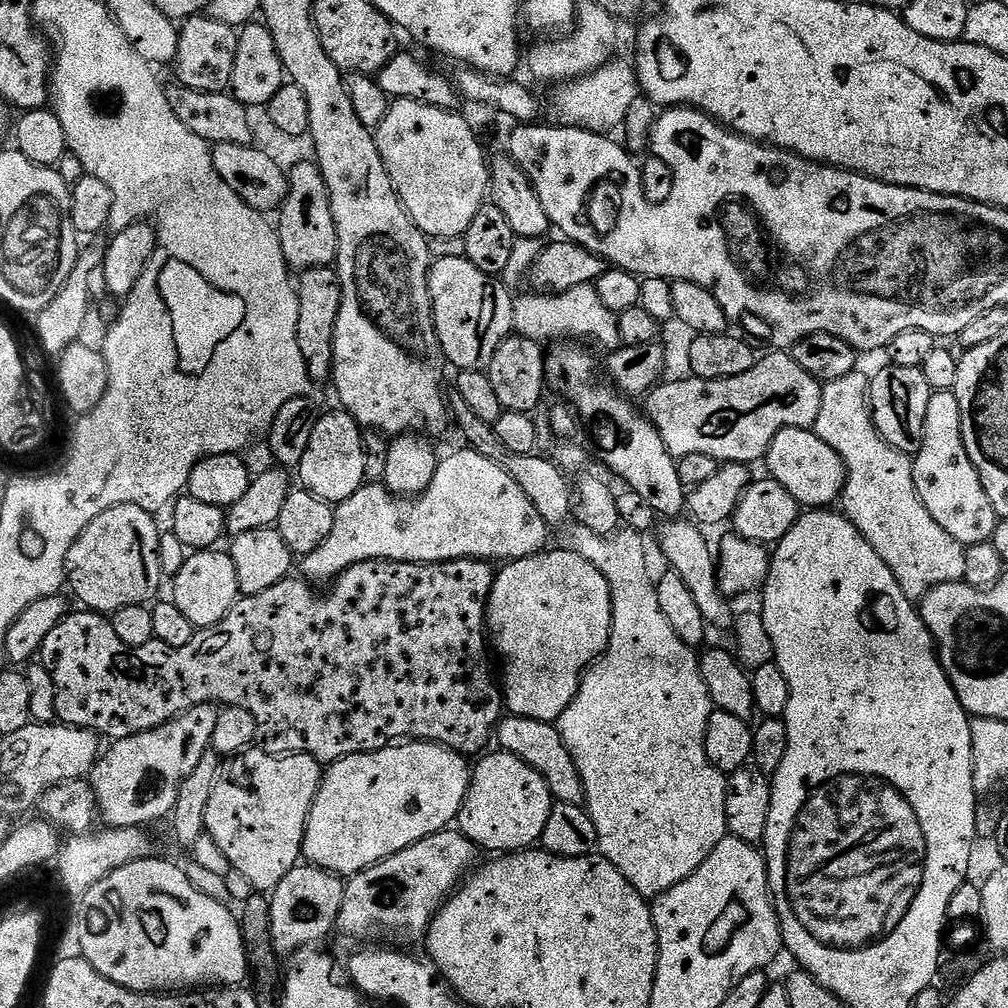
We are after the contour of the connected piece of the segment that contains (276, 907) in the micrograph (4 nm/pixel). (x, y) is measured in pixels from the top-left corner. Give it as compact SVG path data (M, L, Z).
M298 866L278 882L278 886L270 893L270 918L272 919L272 941L277 953L295 954L311 949L319 940L327 938L336 928L336 919L342 910L342 898L344 897L345 881L325 868L314 868L311 866Z

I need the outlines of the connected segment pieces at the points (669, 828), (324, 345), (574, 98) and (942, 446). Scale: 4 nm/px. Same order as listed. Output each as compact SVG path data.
M575 522L569 523L561 532L564 533L560 536L559 547L563 551L576 552L582 558L586 558L586 562L590 562L590 566L594 566L602 574L602 578L606 578L612 591L612 631L608 633L606 650L600 655L599 660L584 673L578 686L578 694L574 694L570 706L566 706L566 710L559 718L560 737L566 750L570 750L570 758L574 758L574 766L578 766L578 774L584 783L584 804L588 817L594 822L599 855L609 860L626 878L626 882L630 882L630 886L634 886L634 890L638 890L640 896L655 898L666 890L678 886L678 882L690 878L690 874L694 874L694 870L698 870L698 866L702 866L702 862L706 862L706 858L710 858L714 846L718 846L718 842L722 842L725 836L729 835L726 822L728 776L719 772L706 754L706 726L710 722L710 714L714 711L714 705L706 690L706 682L700 673L697 653L692 646L686 645L682 638L674 632L674 628L670 626L670 621L666 619L658 604L656 585L650 582L649 575L646 574L645 551L643 550L645 537L626 527L621 527L608 536L603 536L594 534L594 530L589 530L587 526Z
M335 267L311 268L309 272L299 273L296 297L298 298L298 350L302 350L306 370L313 382L327 381L332 375L334 330L338 322L338 310L342 306L342 286Z
M621 58L612 60L586 76L557 83L551 90L552 108L561 125L603 134L612 134L615 128L617 131L623 125L634 98L642 94L635 67Z
M955 391L933 392L930 406L926 406L926 426L922 434L922 450L918 450L912 461L914 470L914 486L918 490L918 498L922 498L922 506L930 510L930 518L965 546L969 544L987 544L996 532L998 517L990 498L986 498L986 490L982 486L982 478L970 462L970 454L966 454L966 442L962 438L962 409L958 406Z

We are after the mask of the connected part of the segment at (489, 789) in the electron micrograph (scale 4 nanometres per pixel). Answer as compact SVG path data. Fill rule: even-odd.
M489 751L475 761L470 790L466 794L464 805L460 807L458 828L466 838L470 838L470 842L476 844L477 849L484 851L485 848L486 851L492 852L488 854L523 852L531 849L539 841L542 830L546 830L546 818L550 818L550 810L554 803L552 791L546 778L542 778L542 774L534 770L534 766L522 762L522 758L509 752L495 751Z

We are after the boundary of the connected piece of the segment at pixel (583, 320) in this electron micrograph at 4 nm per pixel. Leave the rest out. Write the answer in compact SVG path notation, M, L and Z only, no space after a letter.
M574 286L574 290L566 290L555 294L531 294L532 296L517 295L512 302L512 322L515 335L525 336L537 342L556 340L552 342L588 342L597 340L605 350L615 350L621 347L620 322L617 313L606 310L605 304L598 299L595 287Z

